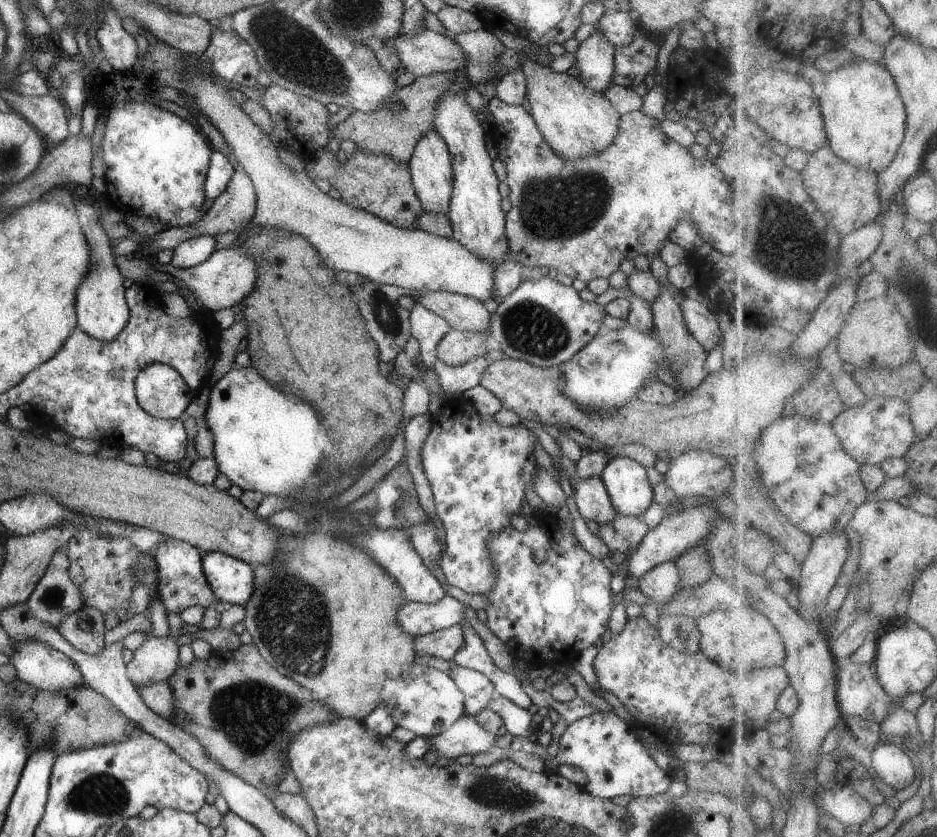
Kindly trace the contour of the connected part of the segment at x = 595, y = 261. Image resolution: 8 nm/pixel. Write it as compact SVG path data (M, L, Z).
M494 97L487 102L491 124L500 128L498 156L506 170L511 208L505 214L509 254L525 271L550 268L574 280L607 279L619 270L623 260L647 256L651 262L659 256L669 234L682 220L690 220L700 238L714 250L728 253L732 248L733 216L730 185L711 157L697 159L688 147L668 139L653 118L642 111L620 115L615 140L595 155L581 159L565 159L554 152L540 132L532 115L518 105L509 105Z

